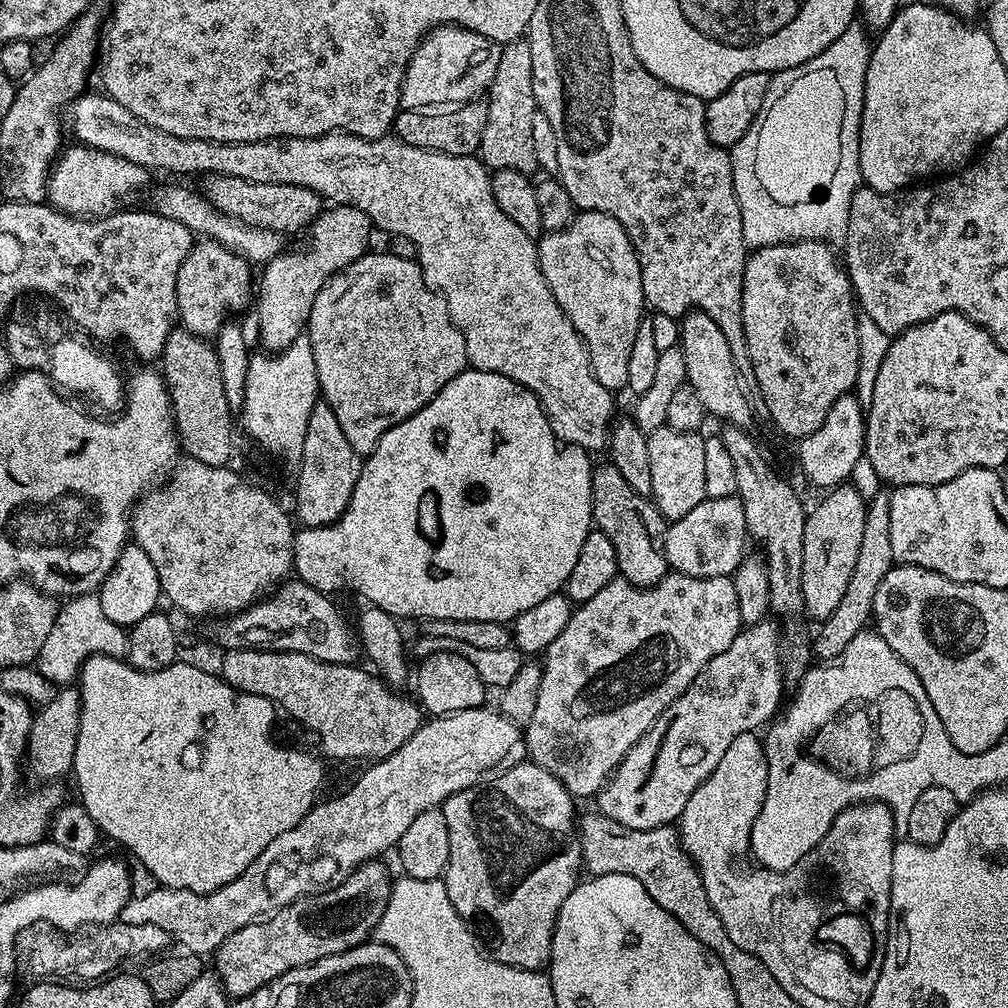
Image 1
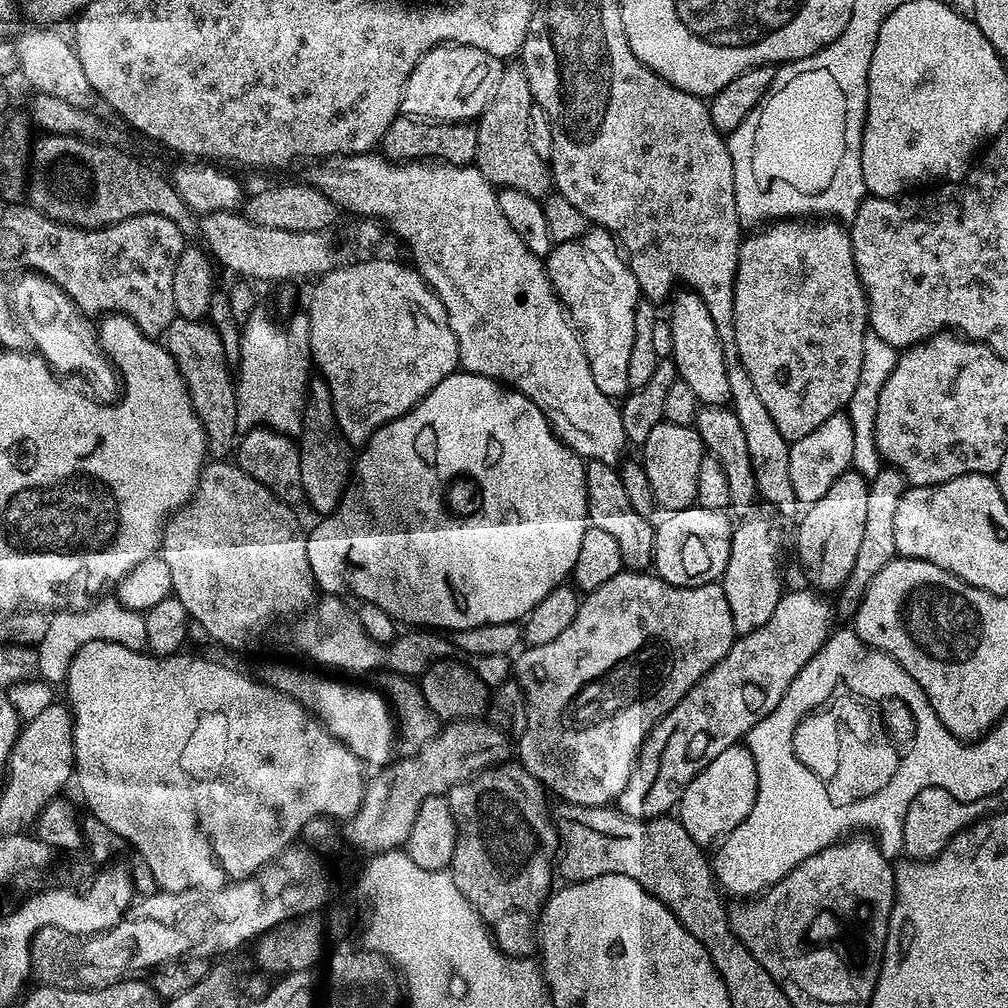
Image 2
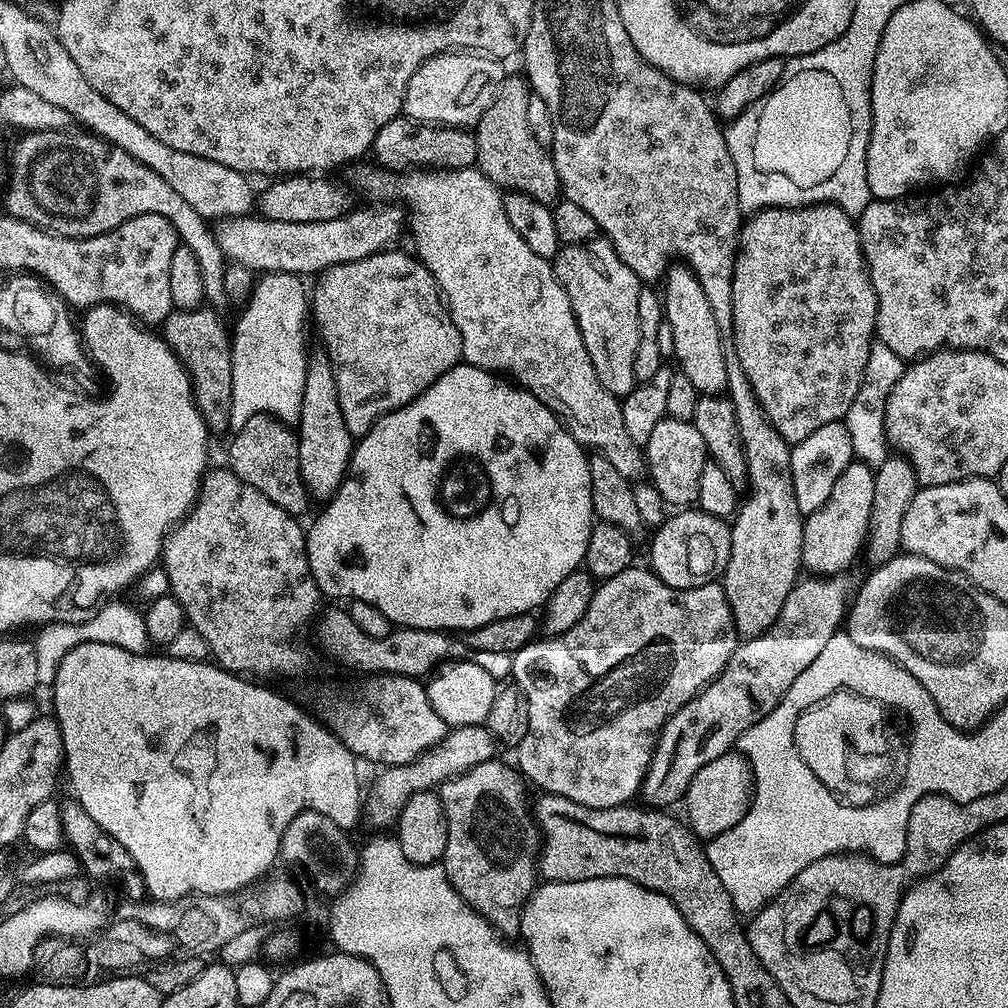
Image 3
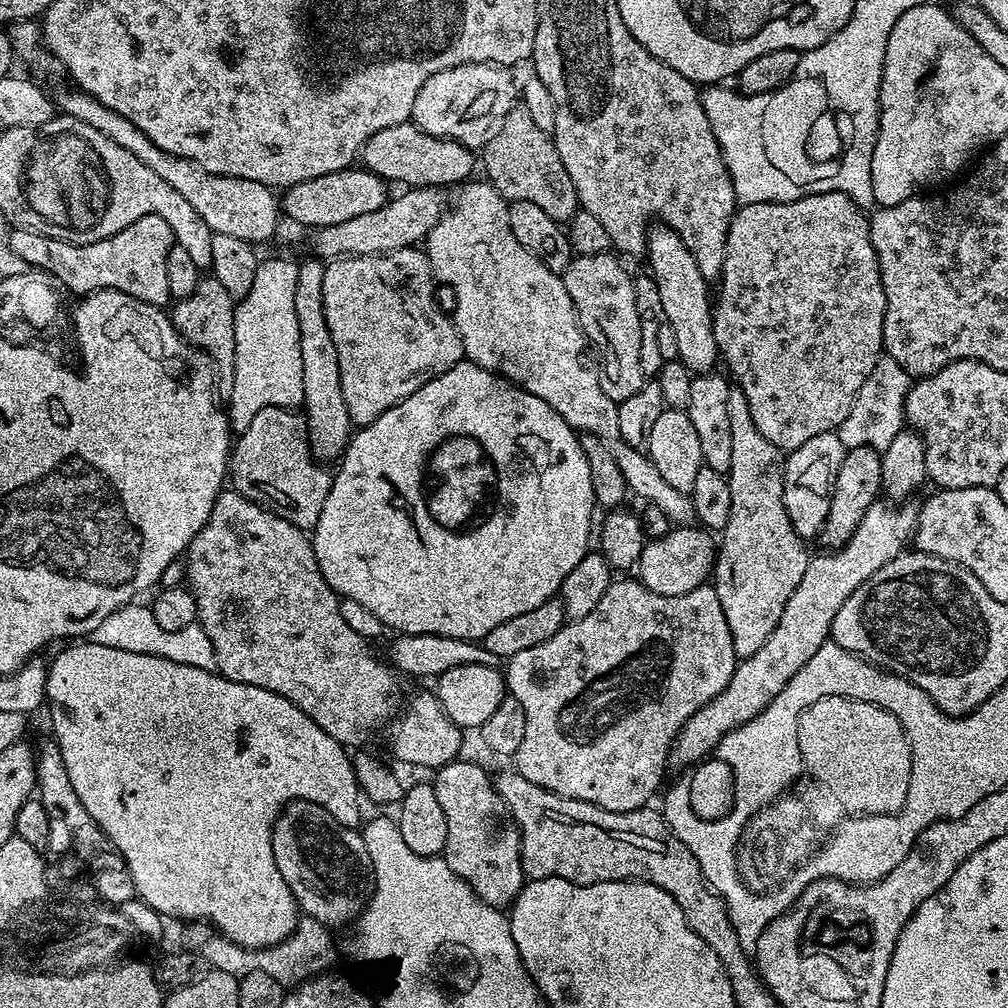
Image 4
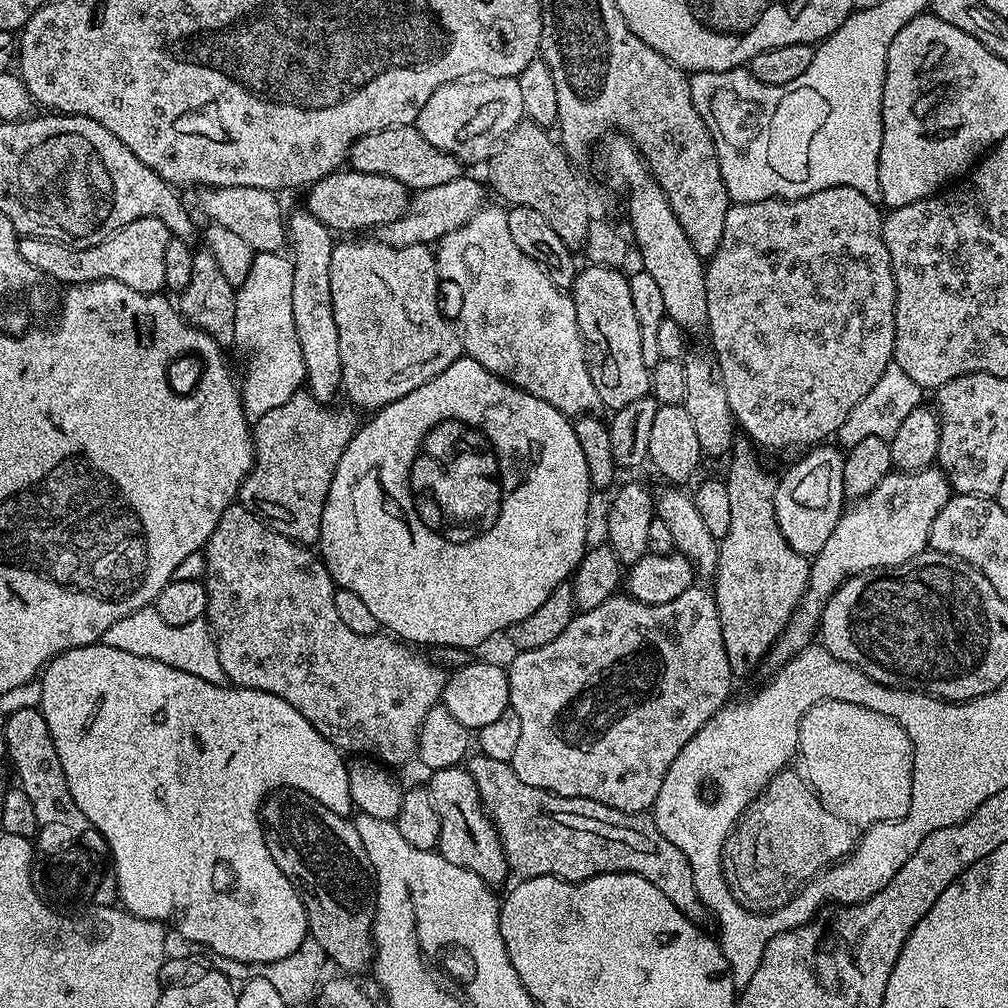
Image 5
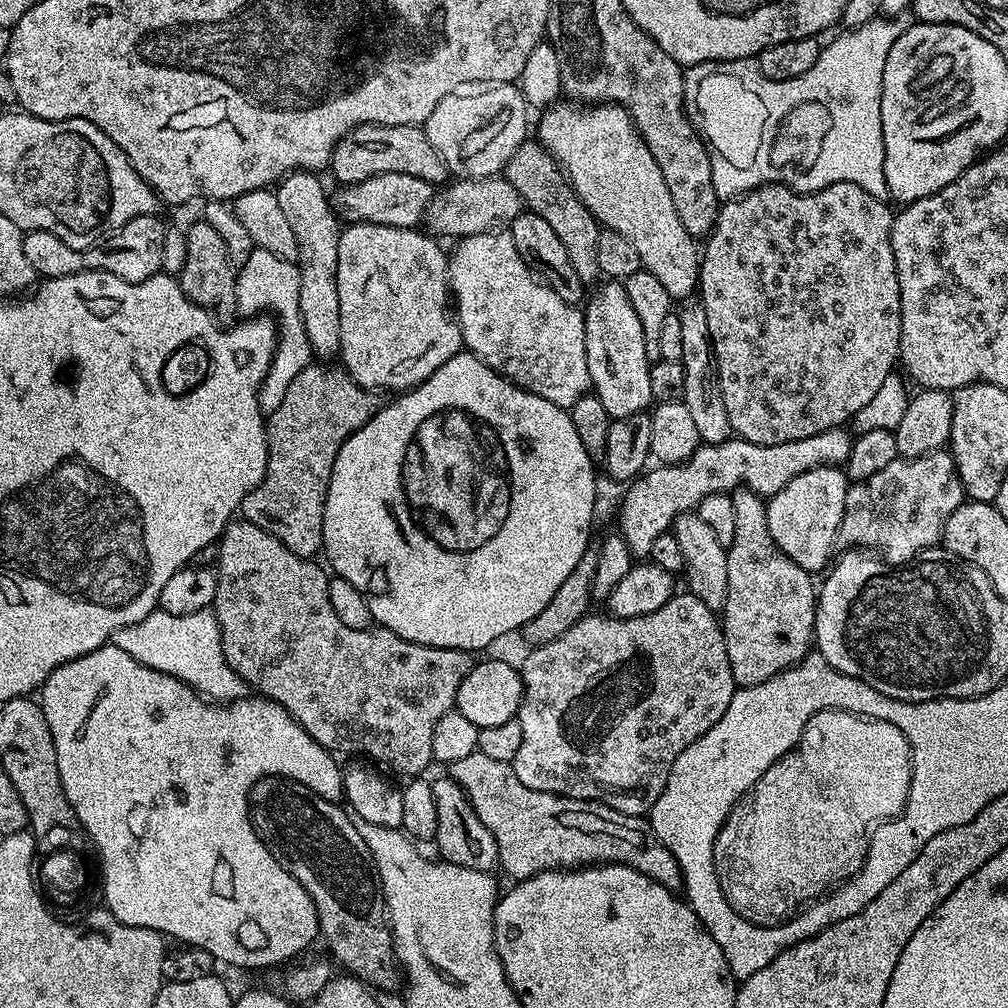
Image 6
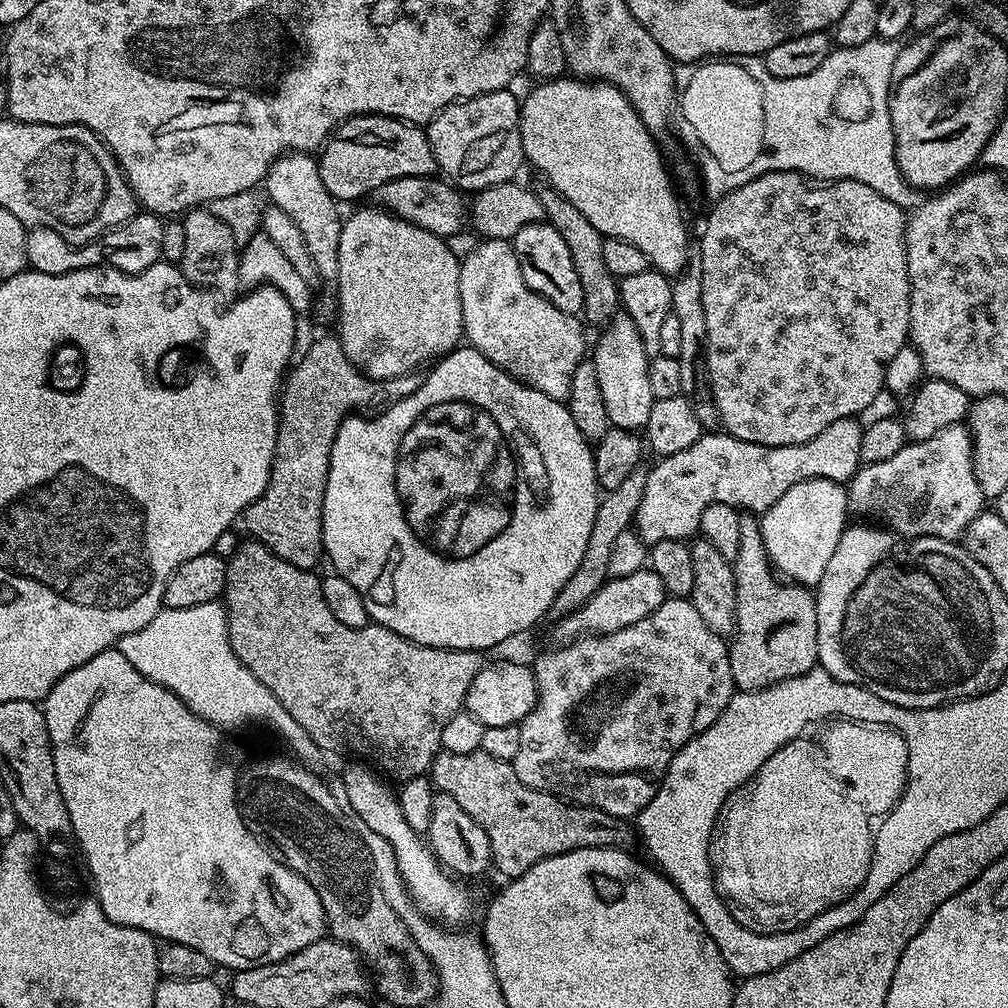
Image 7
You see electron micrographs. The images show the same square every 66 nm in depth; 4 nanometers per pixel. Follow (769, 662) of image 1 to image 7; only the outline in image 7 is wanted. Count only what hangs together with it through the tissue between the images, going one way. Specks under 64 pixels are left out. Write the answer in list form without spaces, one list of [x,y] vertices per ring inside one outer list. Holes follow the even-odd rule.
[[[963,423],[943,428],[934,438],[905,443],[898,454],[883,462],[861,466],[847,481],[848,510],[853,517],[865,516],[865,521],[875,522],[896,533],[901,538],[933,536],[955,541],[963,537],[964,531],[974,522],[979,512],[985,511],[986,497],[974,478],[972,465],[972,433]]]

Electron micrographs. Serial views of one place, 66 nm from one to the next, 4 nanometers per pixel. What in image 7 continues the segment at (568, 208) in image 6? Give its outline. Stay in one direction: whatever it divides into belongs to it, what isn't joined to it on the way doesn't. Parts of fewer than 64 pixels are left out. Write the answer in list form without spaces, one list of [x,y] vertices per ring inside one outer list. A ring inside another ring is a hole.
[[[551,190],[545,193],[542,199],[547,223],[553,224],[558,234],[566,238],[566,246],[570,246],[570,258],[574,262],[574,270],[578,270],[578,282],[582,282],[583,319],[585,321],[588,319],[592,324],[600,324],[599,326],[607,325],[618,308],[618,280],[610,274],[610,270],[606,270],[606,262],[602,259],[605,237],[601,236],[598,230],[594,230],[594,226],[590,226],[590,222],[586,222],[586,218],[582,218],[582,214],[578,214],[578,210],[574,210],[574,206],[570,206],[568,200],[563,200],[559,194]]]

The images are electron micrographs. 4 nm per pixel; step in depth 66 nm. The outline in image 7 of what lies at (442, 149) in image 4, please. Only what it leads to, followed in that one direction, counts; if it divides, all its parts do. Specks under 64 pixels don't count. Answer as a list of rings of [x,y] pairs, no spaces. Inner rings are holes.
[[[351,116],[319,149],[318,163],[326,190],[338,202],[371,197],[386,182],[403,176],[431,176],[437,171],[427,131],[389,116]]]

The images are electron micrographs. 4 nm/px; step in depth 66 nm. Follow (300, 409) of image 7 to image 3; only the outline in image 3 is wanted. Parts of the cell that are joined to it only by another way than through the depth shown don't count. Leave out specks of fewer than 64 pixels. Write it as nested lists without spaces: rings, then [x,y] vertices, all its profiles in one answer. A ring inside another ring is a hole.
[[[266,412],[254,414],[248,421],[235,429],[232,441],[228,444],[227,467],[242,482],[254,486],[270,502],[282,506],[282,510],[301,514],[308,508],[310,493],[298,466],[298,435],[289,425],[284,424]]]

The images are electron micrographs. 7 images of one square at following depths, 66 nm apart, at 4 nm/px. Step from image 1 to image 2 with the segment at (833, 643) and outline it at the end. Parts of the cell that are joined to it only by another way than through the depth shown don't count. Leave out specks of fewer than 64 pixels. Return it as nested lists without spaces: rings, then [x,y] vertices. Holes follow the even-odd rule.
[[[891,466],[881,467],[879,474],[869,483],[866,530],[862,533],[858,558],[854,558],[854,570],[850,570],[850,578],[846,578],[843,588],[839,589],[838,595],[835,597],[837,600],[834,600],[834,612],[837,617],[855,617],[870,582],[874,582],[874,578],[878,578],[878,574],[882,574],[882,570],[886,570],[886,566],[891,560],[897,559],[894,518],[898,515],[898,502],[902,502],[905,491],[904,473]]]

